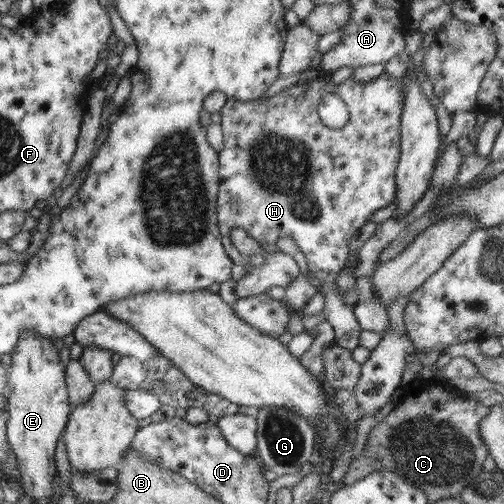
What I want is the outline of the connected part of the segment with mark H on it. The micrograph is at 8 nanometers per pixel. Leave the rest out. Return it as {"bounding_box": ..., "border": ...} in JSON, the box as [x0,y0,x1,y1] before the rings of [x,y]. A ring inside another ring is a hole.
{"bounding_box":[217,74,405,351],"border":[[[381,74],[370,82],[359,82],[349,77],[344,82],[334,84],[332,81],[326,83],[324,77],[320,77],[316,80],[308,81],[306,93],[299,95],[298,97],[292,97],[288,95],[284,90],[280,93],[268,97],[268,99],[256,99],[253,101],[242,102],[235,98],[228,98],[224,103],[224,106],[220,110],[221,116],[221,128],[223,132],[223,147],[219,154],[219,169],[218,169],[218,200],[217,200],[217,212],[218,212],[218,230],[221,234],[221,241],[226,251],[226,255],[230,258],[230,261],[238,268],[238,271],[246,270],[254,266],[263,266],[266,263],[266,255],[276,253],[278,250],[276,242],[278,238],[290,236],[294,242],[298,245],[298,248],[304,253],[306,257],[306,263],[308,265],[309,272],[315,275],[315,277],[321,282],[320,293],[324,295],[325,307],[323,312],[325,319],[330,322],[335,330],[335,344],[338,347],[345,348],[346,350],[352,351],[358,346],[358,339],[360,338],[360,332],[362,329],[358,324],[357,318],[355,317],[354,311],[345,304],[343,300],[342,289],[335,283],[335,278],[345,268],[345,264],[348,261],[349,254],[349,243],[352,240],[352,236],[355,236],[360,230],[361,226],[364,226],[366,222],[370,220],[370,217],[377,211],[385,206],[388,206],[395,200],[396,196],[396,169],[400,158],[400,141],[401,141],[401,115],[403,112],[403,104],[405,103],[405,96],[402,93],[403,76],[401,78],[390,78],[387,74]],[[326,93],[334,93],[341,96],[341,99],[346,103],[347,110],[349,113],[348,123],[343,128],[329,128],[322,123],[322,120],[318,115],[318,103],[320,102],[321,96]],[[232,228],[242,228],[249,236],[254,238],[265,255],[256,254],[253,256],[246,256],[240,254],[238,249],[234,247],[232,241],[230,241],[230,230]]]}

